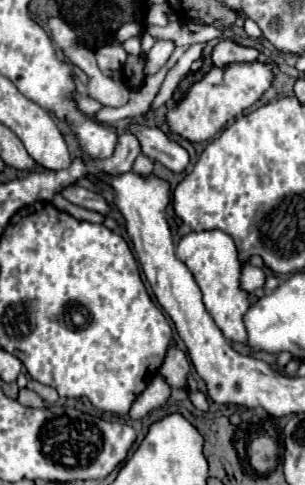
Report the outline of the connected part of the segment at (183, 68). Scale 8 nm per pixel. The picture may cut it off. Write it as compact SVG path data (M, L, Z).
M202 43L192 45L192 47L170 67L170 71L168 71L168 75L166 75L166 79L164 79L164 83L162 83L162 87L160 87L160 91L158 91L158 95L154 97L154 101L152 101L152 105L150 105L150 111L162 107L162 105L172 97L176 85L178 85L180 79L190 71L190 65L200 57L202 49L204 49Z

